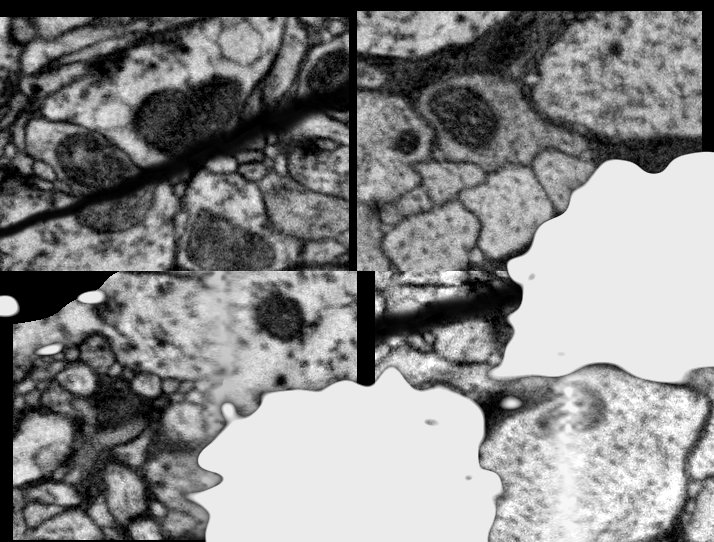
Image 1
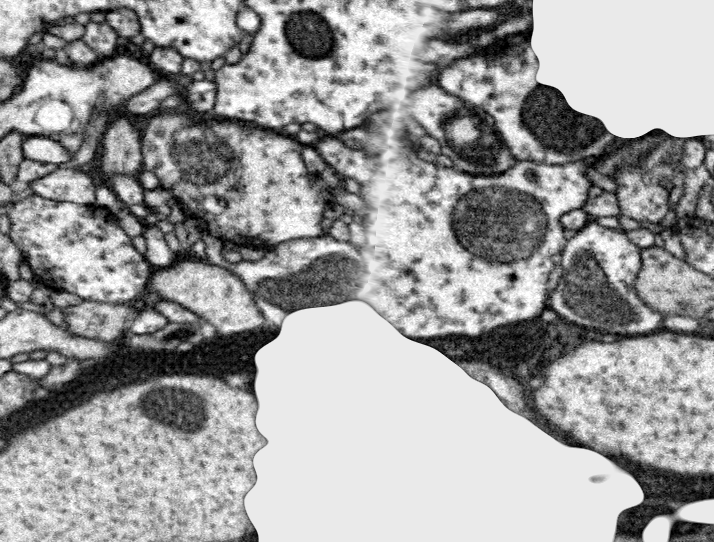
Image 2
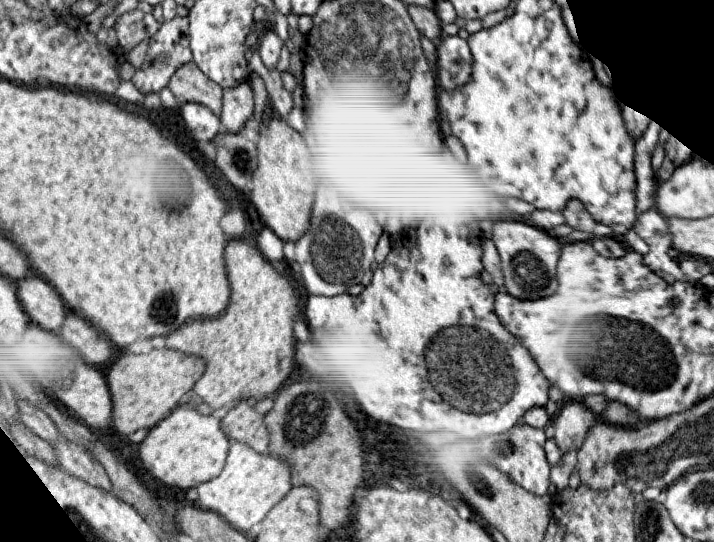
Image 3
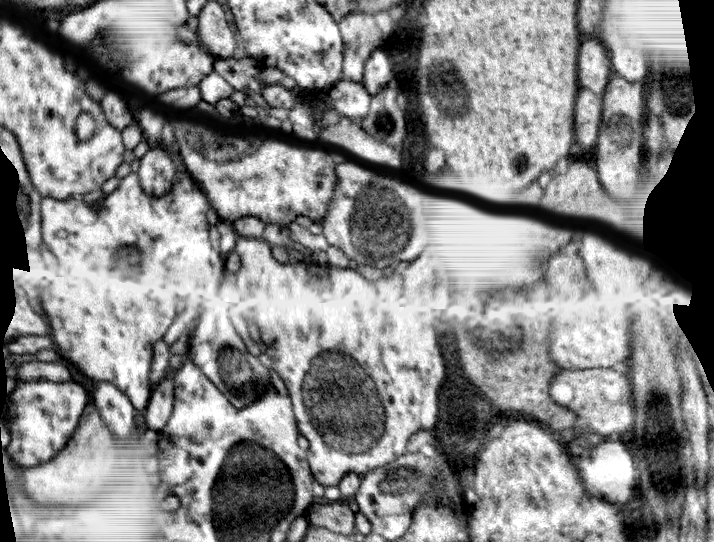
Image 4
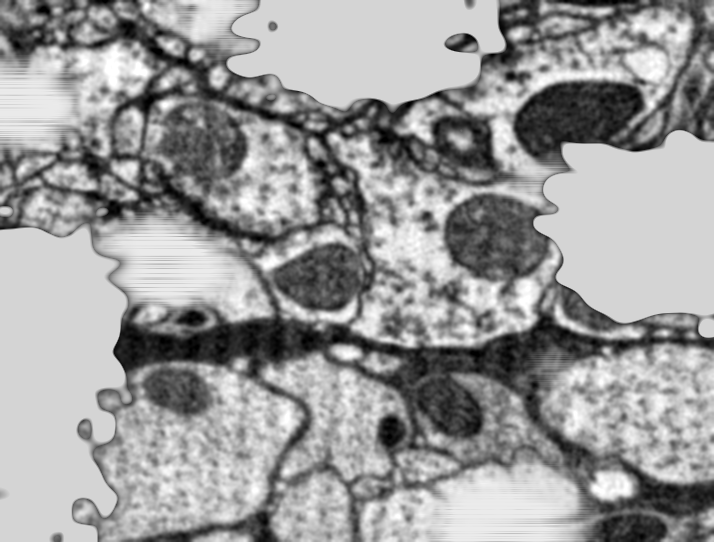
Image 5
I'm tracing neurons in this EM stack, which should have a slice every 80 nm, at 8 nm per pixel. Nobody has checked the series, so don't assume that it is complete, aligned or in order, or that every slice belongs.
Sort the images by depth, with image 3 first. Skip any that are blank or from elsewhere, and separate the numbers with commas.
3, 4, 5, 2, 1

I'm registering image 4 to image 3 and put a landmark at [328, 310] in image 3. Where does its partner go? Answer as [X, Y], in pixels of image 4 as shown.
[424, 266]

